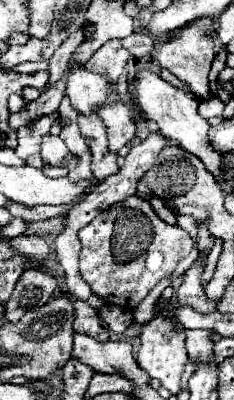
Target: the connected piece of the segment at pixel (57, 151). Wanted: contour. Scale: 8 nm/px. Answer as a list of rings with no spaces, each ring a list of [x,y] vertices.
[[[46,133],[46,135],[42,137],[40,155],[42,155],[44,167],[58,167],[58,165],[62,165],[62,163],[66,161],[66,157],[68,157],[68,147],[66,147],[66,143],[64,143],[60,137]]]

